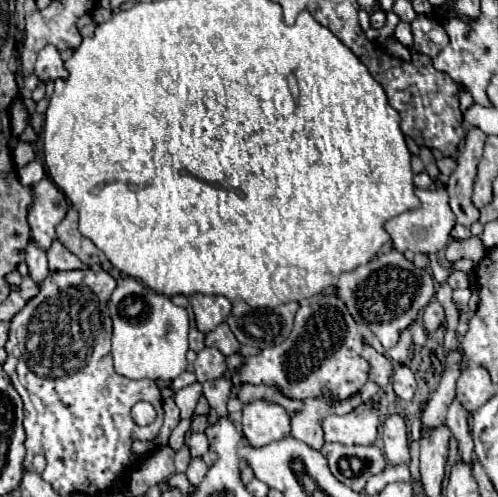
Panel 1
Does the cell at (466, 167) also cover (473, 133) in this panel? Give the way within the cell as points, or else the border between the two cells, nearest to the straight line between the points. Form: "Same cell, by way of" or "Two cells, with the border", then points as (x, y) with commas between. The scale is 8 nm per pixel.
Same cell, by way of (469, 150)

